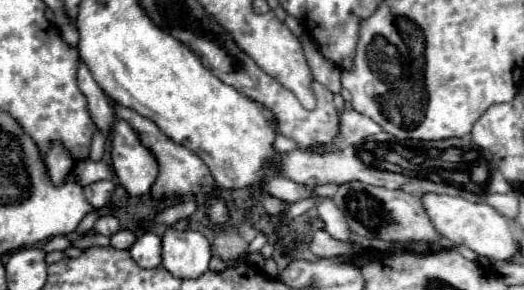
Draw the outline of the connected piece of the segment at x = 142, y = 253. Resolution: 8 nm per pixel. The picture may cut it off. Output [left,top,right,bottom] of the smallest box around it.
[130,231,162,269]

